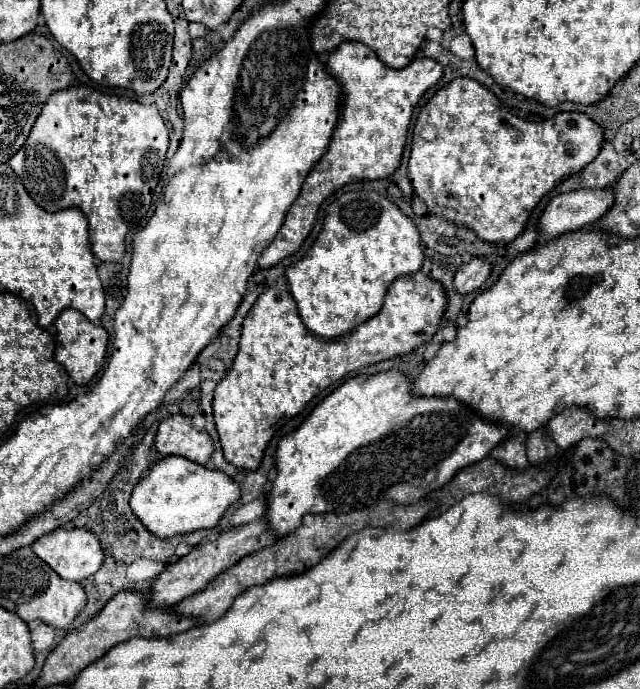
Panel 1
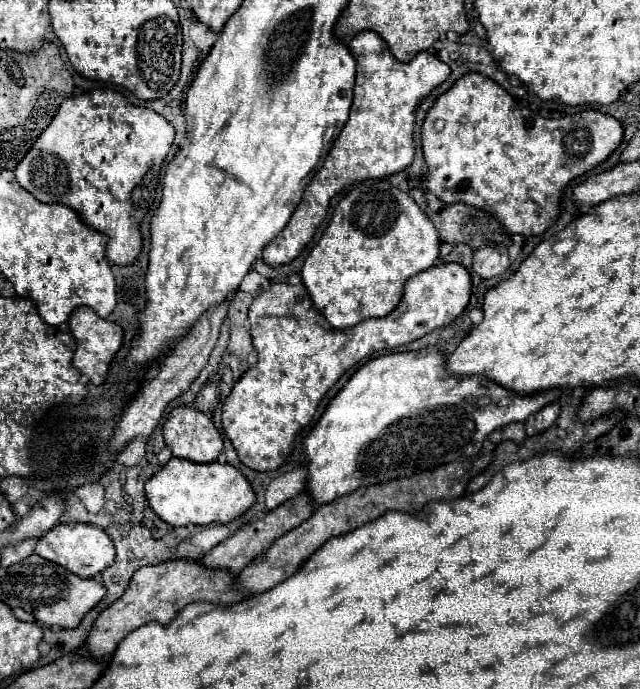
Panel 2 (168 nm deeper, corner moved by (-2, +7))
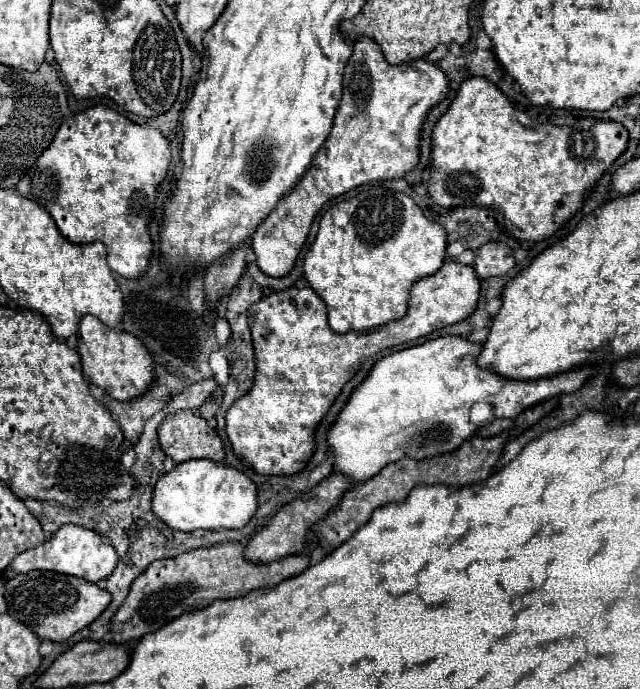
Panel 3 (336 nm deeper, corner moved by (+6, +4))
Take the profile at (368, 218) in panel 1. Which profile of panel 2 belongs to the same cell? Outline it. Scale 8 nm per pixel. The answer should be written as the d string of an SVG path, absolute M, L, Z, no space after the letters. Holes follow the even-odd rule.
M371 179L371 184L356 186L348 196L344 196L334 208L332 220L324 230L322 238L306 256L300 276L306 286L312 304L328 320L332 328L346 330L356 326L366 318L382 318L390 314L402 296L404 282L422 270L434 266L438 258L438 232L428 216L418 208L418 204L406 192L392 184L375 184L380 179Z

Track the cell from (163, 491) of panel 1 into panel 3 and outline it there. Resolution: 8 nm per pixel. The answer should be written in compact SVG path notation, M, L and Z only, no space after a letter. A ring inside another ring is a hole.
M192 459L192 461L176 465L170 473L164 473L158 479L154 497L152 497L152 511L156 513L156 517L160 517L168 527L186 531L186 533L196 531L196 529L204 529L204 531L240 529L250 521L250 517L256 513L256 509L258 509L256 483L252 479L248 479L244 473L240 473L238 469L228 467L228 465L218 465L210 459Z

